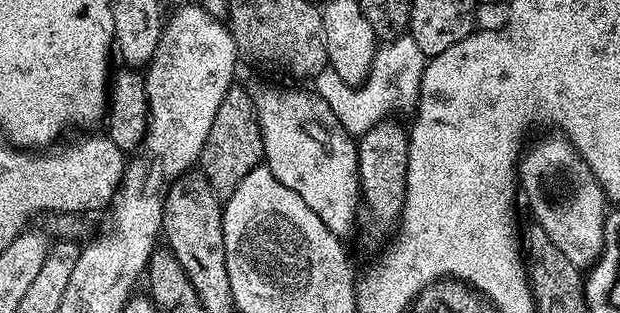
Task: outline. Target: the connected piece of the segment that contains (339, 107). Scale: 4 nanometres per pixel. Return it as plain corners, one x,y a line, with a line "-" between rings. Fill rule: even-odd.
405,35
393,41
383,42
377,48
374,63
370,67
370,75
361,85
342,83
342,79
338,79
334,70
327,68
314,78
314,89
330,107
330,111
334,111
346,132
362,135
389,116
388,108
392,105
392,93
388,90
388,81
395,79
396,69
419,70
425,61
424,53
418,51
418,43
414,43
411,35

